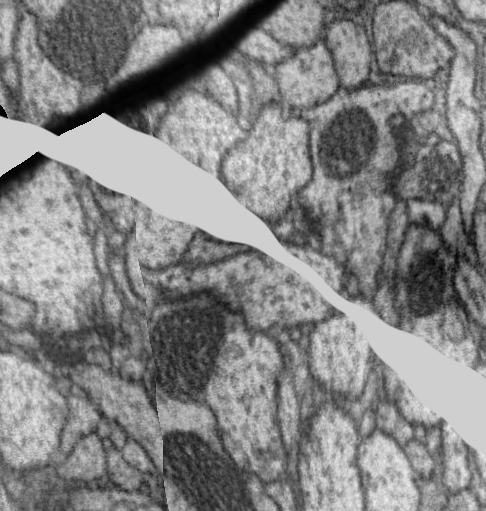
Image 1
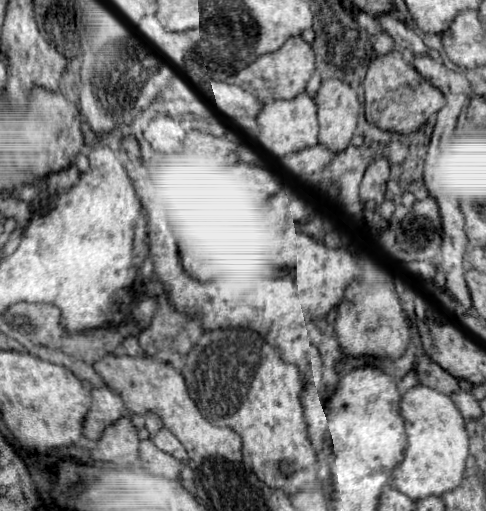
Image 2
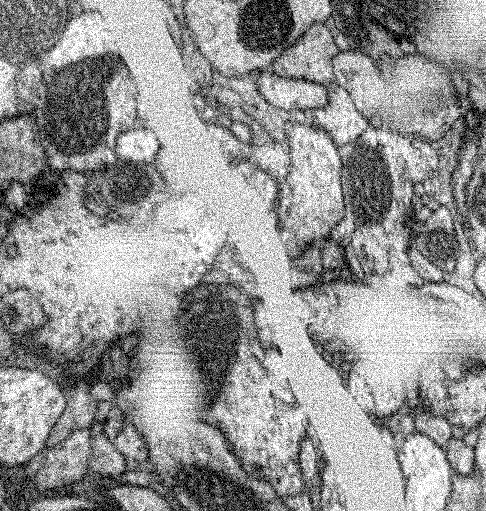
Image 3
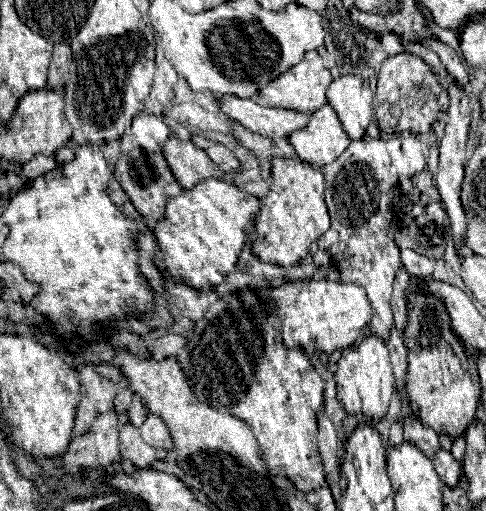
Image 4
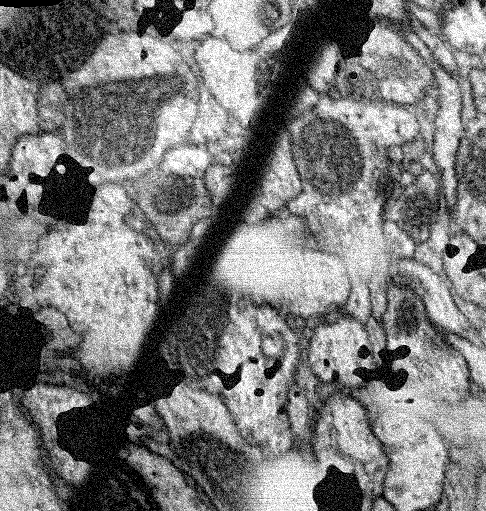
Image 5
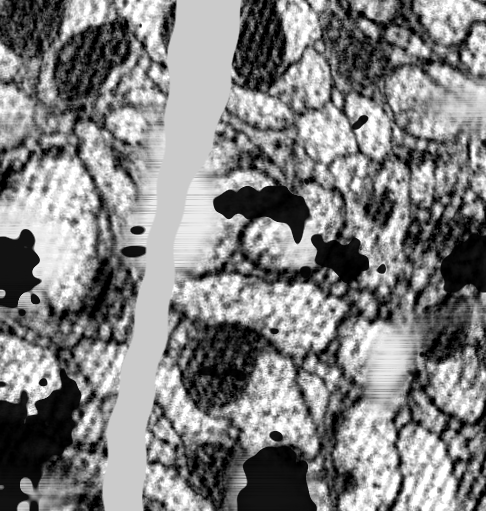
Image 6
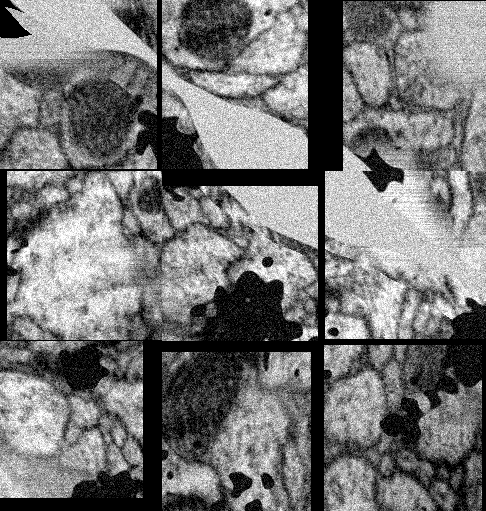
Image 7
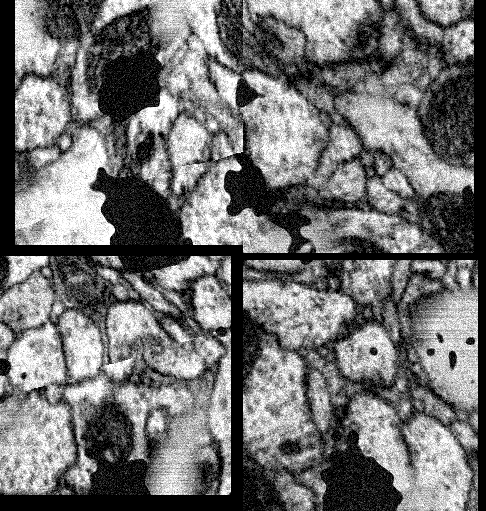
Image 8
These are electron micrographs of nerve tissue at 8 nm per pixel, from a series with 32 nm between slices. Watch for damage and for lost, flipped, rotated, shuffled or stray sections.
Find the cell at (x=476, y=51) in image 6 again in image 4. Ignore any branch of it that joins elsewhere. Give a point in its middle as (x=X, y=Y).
(x=484, y=46)

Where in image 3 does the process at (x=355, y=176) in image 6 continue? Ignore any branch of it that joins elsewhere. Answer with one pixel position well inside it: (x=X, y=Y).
(x=377, y=185)

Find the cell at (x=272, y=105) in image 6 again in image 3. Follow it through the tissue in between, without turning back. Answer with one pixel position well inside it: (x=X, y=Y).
(x=290, y=95)

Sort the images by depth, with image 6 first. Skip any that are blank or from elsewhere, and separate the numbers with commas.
6, 2, 8, 1, 7, 4, 5, 3

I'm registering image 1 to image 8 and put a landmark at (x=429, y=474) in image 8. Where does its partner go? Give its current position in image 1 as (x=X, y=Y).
(x=379, y=495)

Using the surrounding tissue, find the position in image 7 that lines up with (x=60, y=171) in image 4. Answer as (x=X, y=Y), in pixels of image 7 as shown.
(x=73, y=203)

